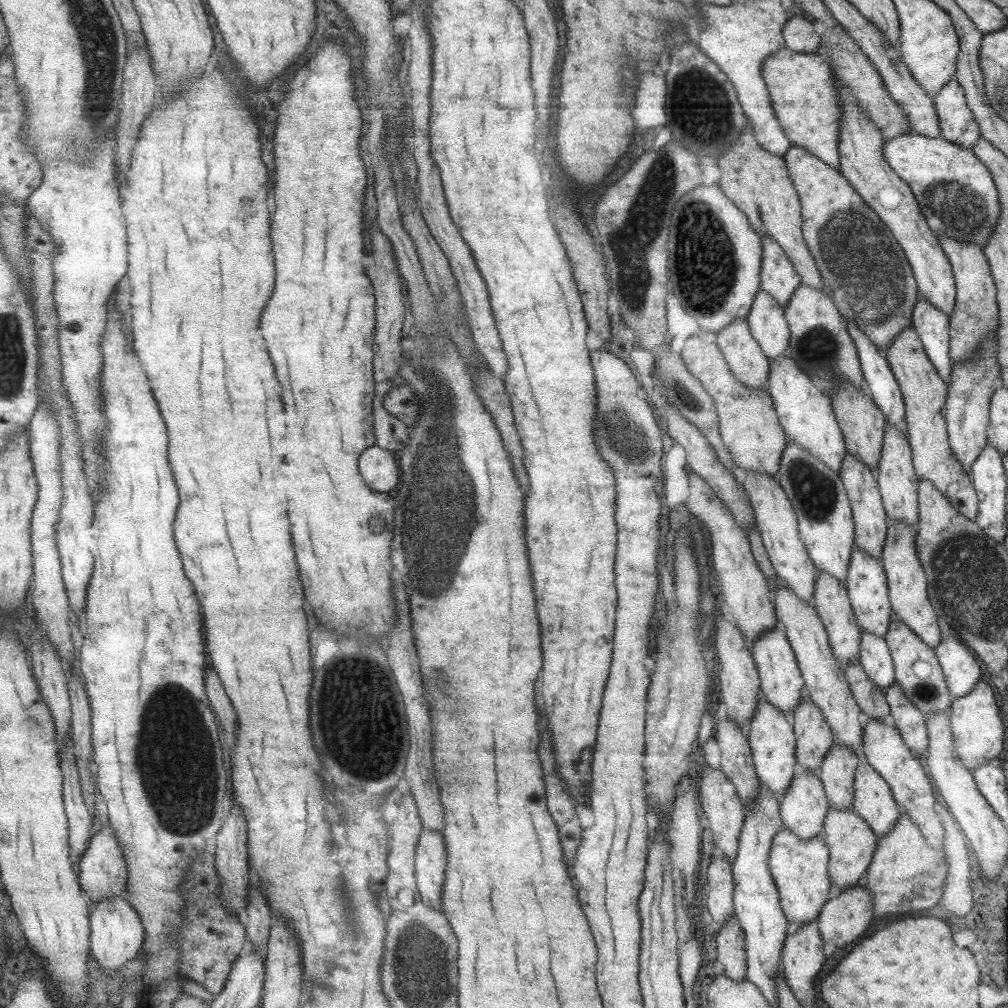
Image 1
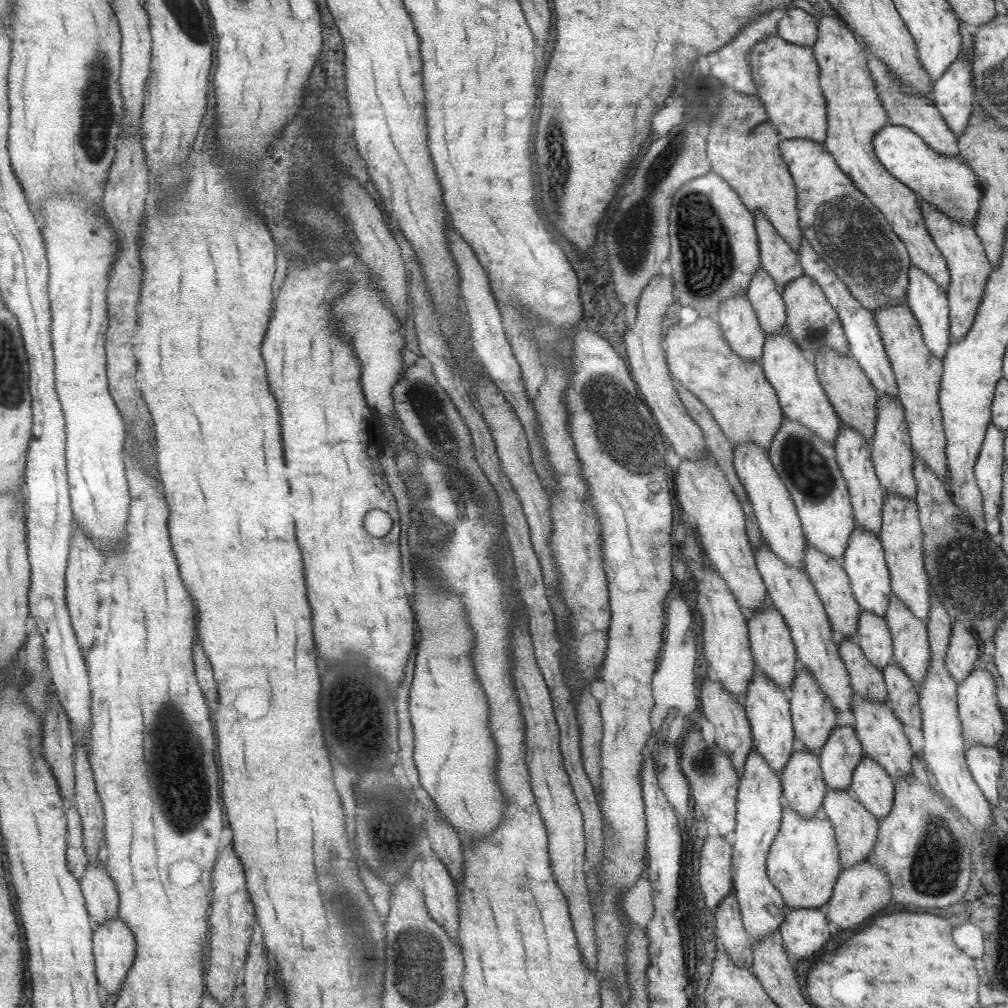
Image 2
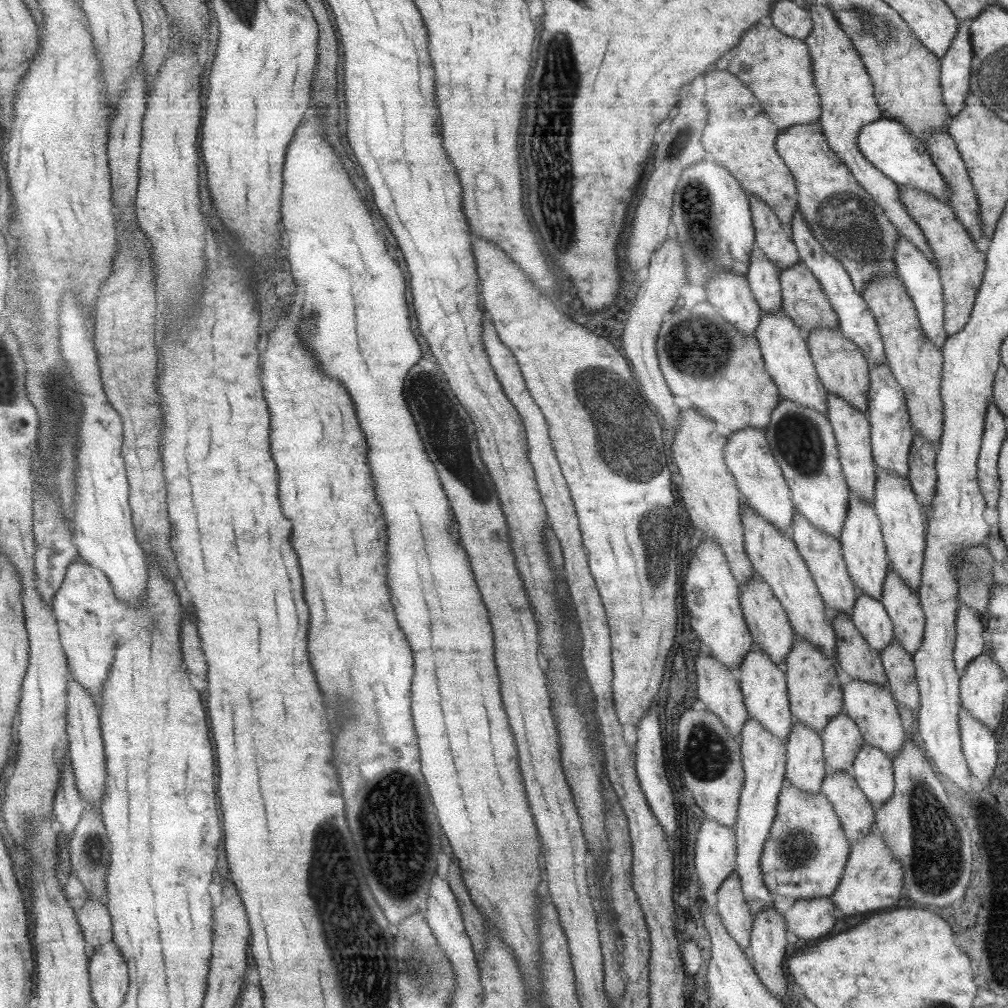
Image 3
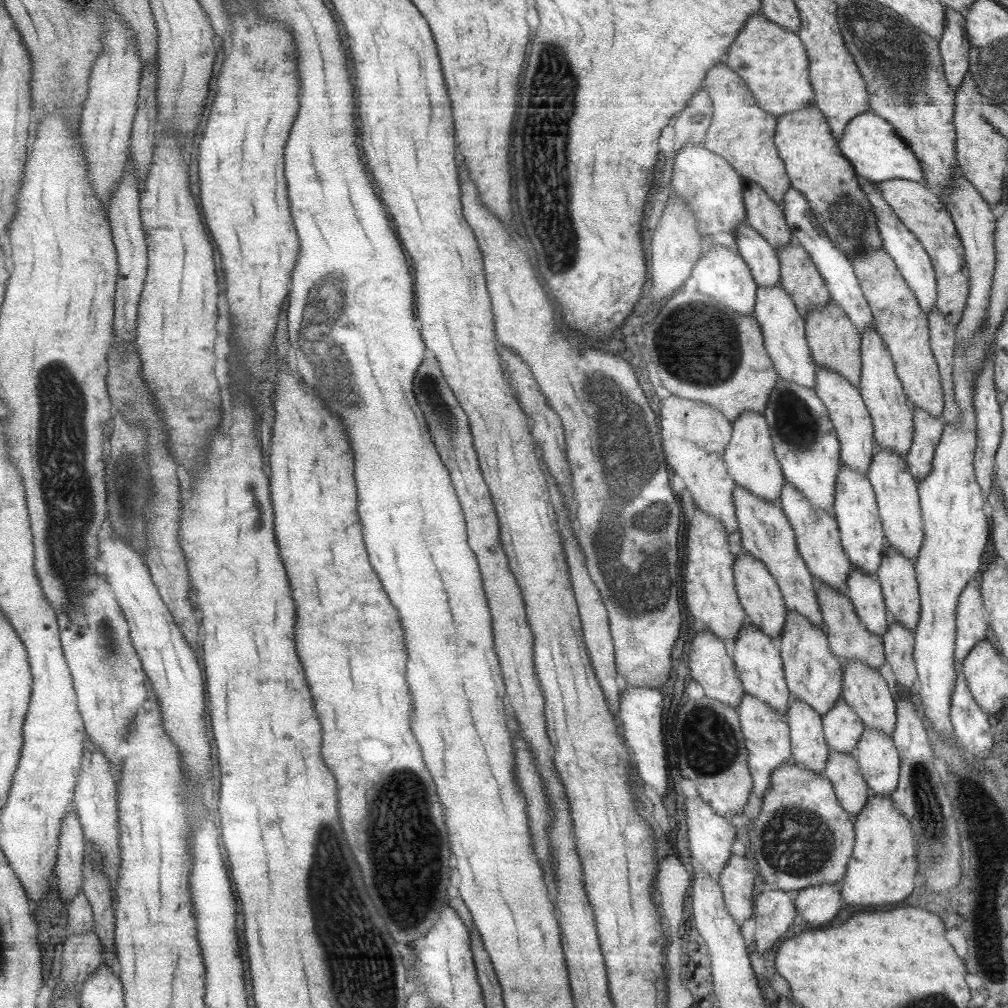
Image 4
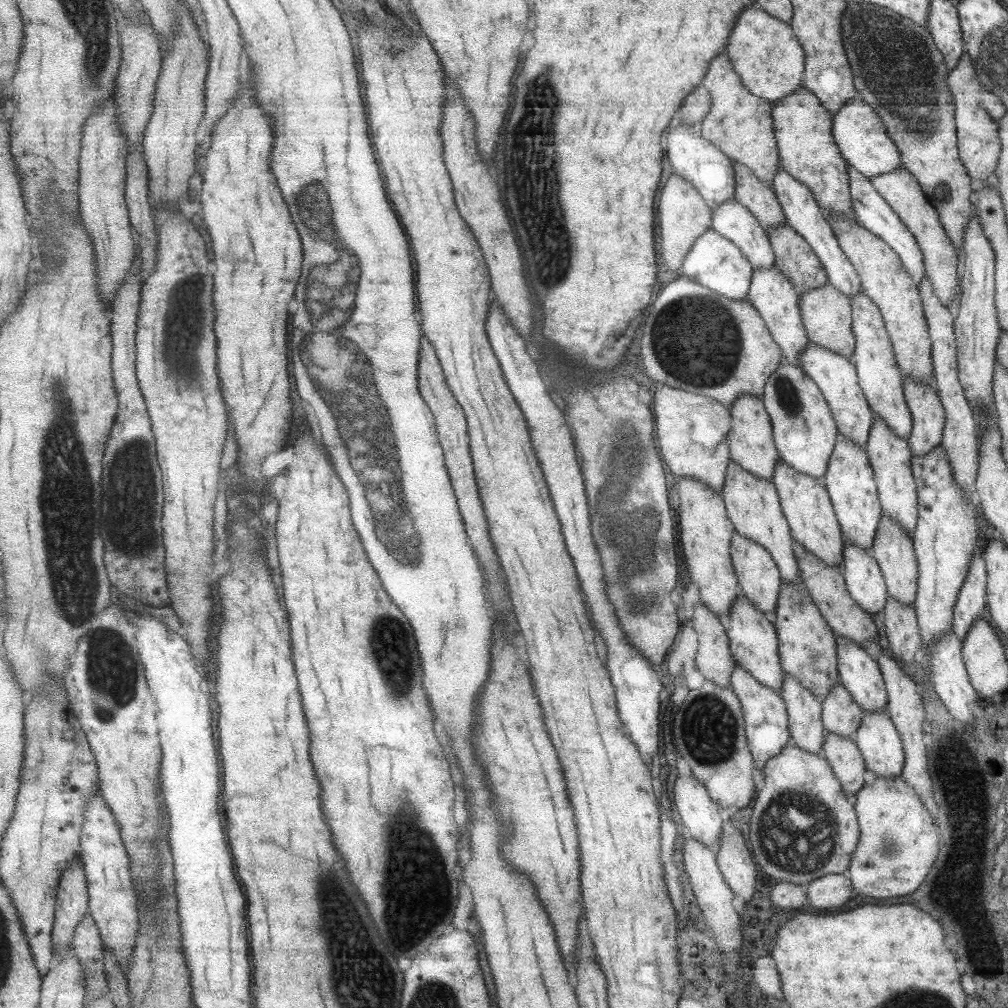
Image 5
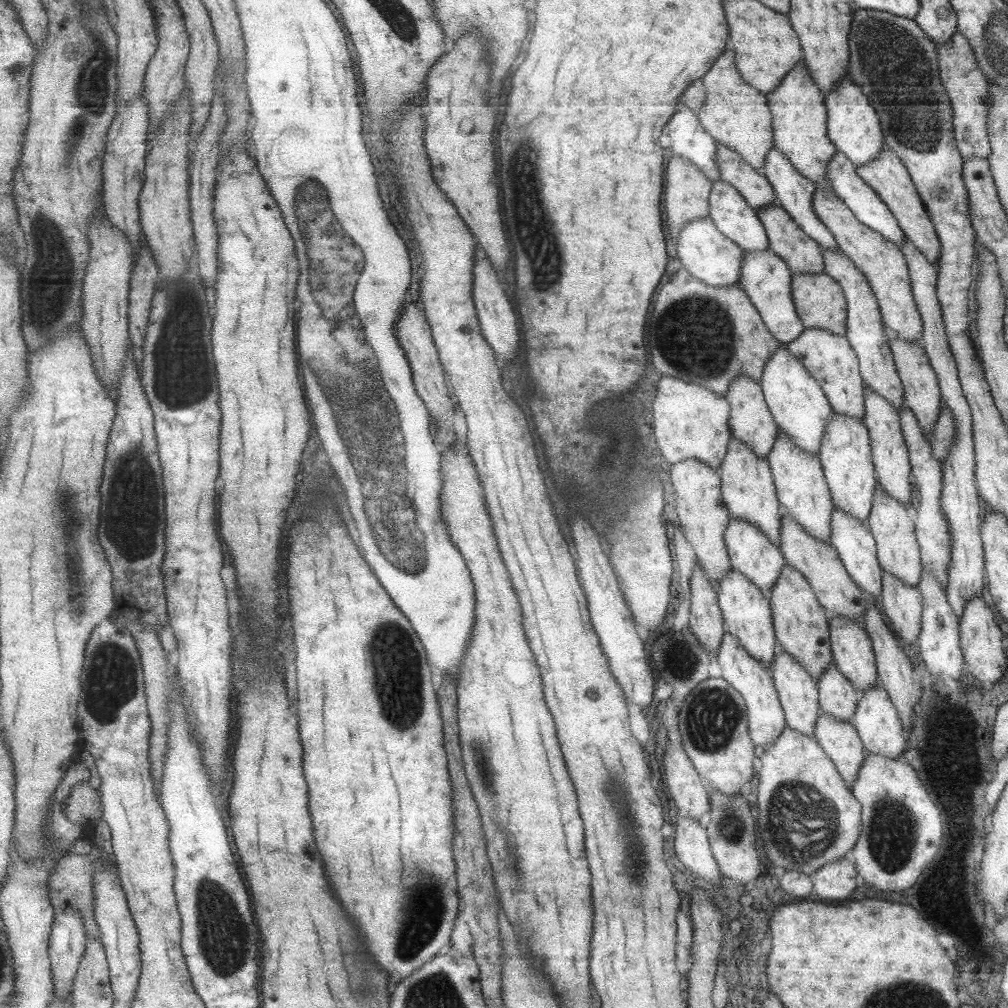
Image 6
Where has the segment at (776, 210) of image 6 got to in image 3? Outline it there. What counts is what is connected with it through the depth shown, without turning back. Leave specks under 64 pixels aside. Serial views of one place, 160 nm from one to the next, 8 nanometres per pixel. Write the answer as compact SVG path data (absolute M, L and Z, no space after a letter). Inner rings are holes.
M801 261L785 269L779 269L778 278L782 298L781 307L784 313L799 327L804 340L813 329L836 329L839 327L836 312L832 309L823 291L821 291L819 282Z

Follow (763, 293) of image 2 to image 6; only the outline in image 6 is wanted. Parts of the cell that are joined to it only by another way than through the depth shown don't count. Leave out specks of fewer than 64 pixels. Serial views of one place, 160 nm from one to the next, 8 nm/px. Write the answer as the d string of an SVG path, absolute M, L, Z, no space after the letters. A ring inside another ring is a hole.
M717 180L711 186L708 196L708 218L723 236L732 240L743 251L760 251L768 247L768 238L764 226L758 220L756 210L748 206L737 190L723 180Z

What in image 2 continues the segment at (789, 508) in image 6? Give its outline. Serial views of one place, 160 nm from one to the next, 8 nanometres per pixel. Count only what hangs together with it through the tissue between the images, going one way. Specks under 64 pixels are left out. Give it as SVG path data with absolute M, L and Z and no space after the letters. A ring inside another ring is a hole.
M806 542L804 544L802 568L808 574L813 588L822 602L825 614L830 622L831 630L835 632L836 637L849 640L855 639L855 630L857 629L858 616L861 609L854 599L850 582L842 565L837 559L820 553L813 545Z

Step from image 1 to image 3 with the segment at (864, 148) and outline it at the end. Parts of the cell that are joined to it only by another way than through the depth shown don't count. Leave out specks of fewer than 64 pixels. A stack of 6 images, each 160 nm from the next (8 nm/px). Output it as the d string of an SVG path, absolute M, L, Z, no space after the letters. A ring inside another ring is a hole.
M811 5L807 11L812 25L809 34L802 41L808 46L813 82L820 100L821 112L818 122L822 126L829 149L849 170L858 186L870 194L870 197L881 208L897 232L907 238L910 243L913 243L927 257L927 260L933 262L931 249L923 233L915 222L911 221L911 218L905 213L905 207L900 203L898 198L899 186L895 182L889 181L889 178L885 178L879 170L871 166L857 149L856 138L861 126L882 117L873 96L872 82L860 56L847 35L841 30L837 19L827 5Z

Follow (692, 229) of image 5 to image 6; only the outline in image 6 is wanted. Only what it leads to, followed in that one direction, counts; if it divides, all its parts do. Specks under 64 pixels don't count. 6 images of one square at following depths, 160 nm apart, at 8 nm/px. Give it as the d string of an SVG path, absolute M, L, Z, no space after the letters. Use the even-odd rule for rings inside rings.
M671 156L665 166L665 188L663 188L663 210L665 210L665 224L669 228L672 238L685 226L685 223L708 217L708 196L711 185L709 180L693 166L679 156Z

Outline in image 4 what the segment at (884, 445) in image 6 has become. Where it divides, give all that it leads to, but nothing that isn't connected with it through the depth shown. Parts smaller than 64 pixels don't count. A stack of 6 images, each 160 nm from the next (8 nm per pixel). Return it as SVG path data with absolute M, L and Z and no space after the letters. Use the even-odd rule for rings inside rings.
M876 445L866 477L874 490L878 515L886 542L911 562L916 559L922 543L922 518L916 480L911 476L905 459L893 449Z

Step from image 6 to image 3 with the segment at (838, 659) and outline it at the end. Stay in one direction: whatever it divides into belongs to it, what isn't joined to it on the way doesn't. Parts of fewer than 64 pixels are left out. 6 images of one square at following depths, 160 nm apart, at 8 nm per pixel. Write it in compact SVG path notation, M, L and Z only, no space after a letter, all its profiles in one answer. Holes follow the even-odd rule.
M851 679L842 687L842 707L845 714L855 721L865 743L882 750L888 757L893 758L904 743L905 732L899 721L897 704L889 690L872 682Z

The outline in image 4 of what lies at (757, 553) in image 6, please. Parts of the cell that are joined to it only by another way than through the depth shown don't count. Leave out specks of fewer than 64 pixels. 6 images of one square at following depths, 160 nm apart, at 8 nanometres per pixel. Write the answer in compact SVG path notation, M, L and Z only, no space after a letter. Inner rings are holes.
M745 550L736 554L736 558L732 564L734 585L738 601L744 610L747 621L751 626L755 626L757 630L761 630L765 636L777 642L781 638L781 630L783 630L784 616L787 608L784 600L774 581L769 574L766 566L759 562L754 556L751 556Z

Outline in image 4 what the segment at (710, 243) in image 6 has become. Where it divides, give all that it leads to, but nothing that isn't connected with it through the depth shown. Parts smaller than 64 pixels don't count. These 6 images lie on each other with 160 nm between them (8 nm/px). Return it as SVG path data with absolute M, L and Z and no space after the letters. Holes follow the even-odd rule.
M711 245L703 252L691 267L691 278L697 280L697 290L721 302L729 308L744 315L751 315L758 288L753 282L752 274L739 253L723 245Z

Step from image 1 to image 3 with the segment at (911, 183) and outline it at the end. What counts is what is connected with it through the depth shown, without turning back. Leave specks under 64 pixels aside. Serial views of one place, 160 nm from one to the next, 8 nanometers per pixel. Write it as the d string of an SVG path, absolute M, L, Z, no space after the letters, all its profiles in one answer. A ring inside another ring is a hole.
M881 117L869 124L864 124L858 130L856 144L865 160L879 170L885 178L889 178L889 181L895 182L897 186L913 186L934 197L948 199L950 190L945 185L945 181L941 179L941 173L933 165L926 146L900 122Z

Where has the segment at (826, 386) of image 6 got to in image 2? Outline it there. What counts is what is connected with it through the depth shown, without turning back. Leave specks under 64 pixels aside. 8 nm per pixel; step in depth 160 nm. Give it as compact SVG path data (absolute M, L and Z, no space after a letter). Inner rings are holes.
M841 424L832 447L836 454L836 463L846 482L855 522L857 522L857 525L862 526L862 529L878 536L881 526L881 507L885 492L874 473L874 466L870 459L869 442L855 429Z

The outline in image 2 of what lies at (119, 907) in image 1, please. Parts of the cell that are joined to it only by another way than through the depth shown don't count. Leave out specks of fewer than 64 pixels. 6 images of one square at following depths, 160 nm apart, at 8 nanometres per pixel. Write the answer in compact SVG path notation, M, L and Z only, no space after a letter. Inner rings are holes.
M120 916L95 927L94 954L103 994L118 994L137 956L136 935Z

